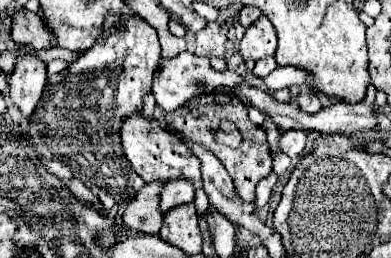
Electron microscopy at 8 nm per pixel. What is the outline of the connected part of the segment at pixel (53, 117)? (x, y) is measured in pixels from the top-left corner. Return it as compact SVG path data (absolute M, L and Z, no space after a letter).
M107 16L103 24L103 36L95 42L91 50L81 54L81 58L67 66L63 72L53 74L45 86L45 94L41 98L41 106L37 106L35 116L27 128L21 132L29 132L37 152L49 160L61 160L67 164L75 178L79 178L99 200L109 208L109 198L133 198L145 182L131 170L127 162L121 142L119 142L119 126L121 120L137 110L141 110L141 98L151 92L151 78L161 62L161 46L157 40L157 30L151 28L141 16Z

